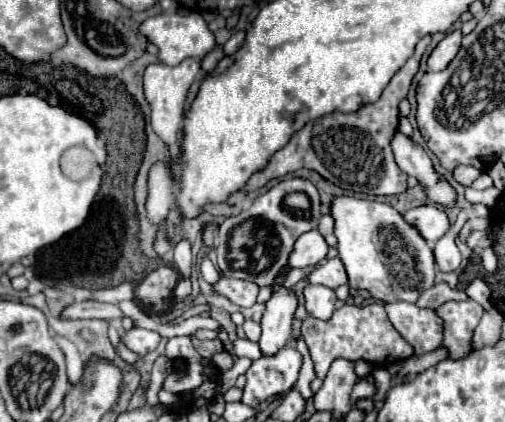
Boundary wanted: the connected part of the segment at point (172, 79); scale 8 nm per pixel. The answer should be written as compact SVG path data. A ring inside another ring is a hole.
M183 59L183 63L175 67L169 67L165 63L153 63L145 69L143 89L145 89L145 99L151 107L151 127L167 145L177 141L177 131L181 129L181 121L183 121L185 97L199 71L201 71L199 59Z

